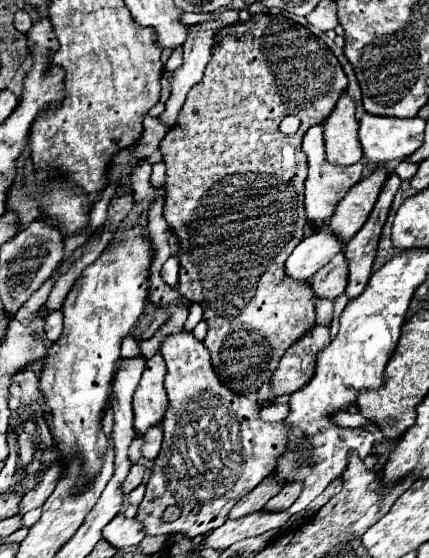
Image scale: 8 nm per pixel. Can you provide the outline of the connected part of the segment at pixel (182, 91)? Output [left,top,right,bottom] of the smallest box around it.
[157,32,215,130]

